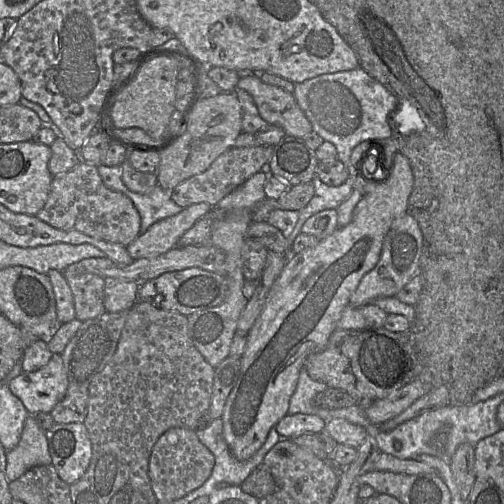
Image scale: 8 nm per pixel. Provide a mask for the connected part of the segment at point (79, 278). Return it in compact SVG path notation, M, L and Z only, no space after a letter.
M92 274L66 276L74 299L75 319L82 322L96 318L105 312L104 278Z

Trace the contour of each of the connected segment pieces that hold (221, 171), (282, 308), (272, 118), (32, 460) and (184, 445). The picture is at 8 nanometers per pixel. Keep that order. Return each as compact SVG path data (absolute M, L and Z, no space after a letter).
M242 132L233 147L222 153L203 173L195 175L171 191L171 199L180 207L207 203L215 207L220 200L241 186L247 179L259 171L267 171L267 163L273 153L273 146L259 145L257 139L249 133Z
M397 152L389 175L380 182L368 180L359 173L354 189L360 192L361 198L353 211L351 222L319 240L315 246L288 256L285 267L269 291L263 310L247 335L240 375L226 400L222 414L225 440L231 453L239 461L250 459L264 444L271 428L288 415L290 398L306 359L326 347L360 280L378 263L383 240L391 225L407 213L408 199L413 189L413 173L408 159Z
M242 73L237 87L249 93L260 116L282 128L286 136L303 139L313 131L293 93L264 83L252 73Z
M28 415L17 446L6 454L8 482L18 479L35 466L52 463L45 432L34 415Z
M170 428L165 431L153 446L149 459L149 479L158 502L178 500L202 486L210 477L215 459L203 445L196 431L187 428Z

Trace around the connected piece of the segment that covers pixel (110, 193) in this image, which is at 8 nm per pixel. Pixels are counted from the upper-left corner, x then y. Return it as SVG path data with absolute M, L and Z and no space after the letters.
M81 161L68 172L53 176L48 199L36 217L59 230L76 230L88 236L127 247L140 235L141 219L132 201L105 186L98 168Z

